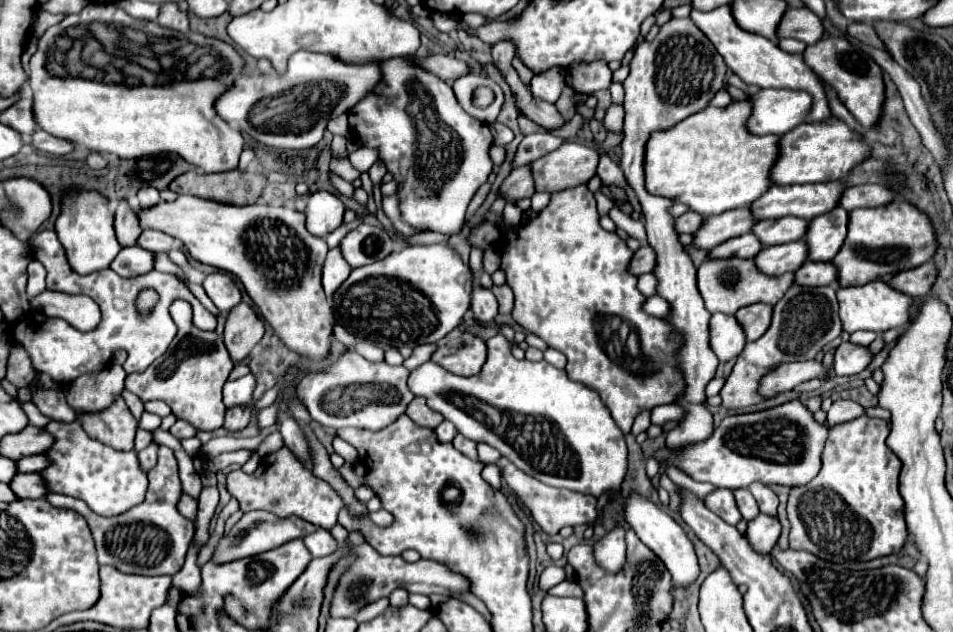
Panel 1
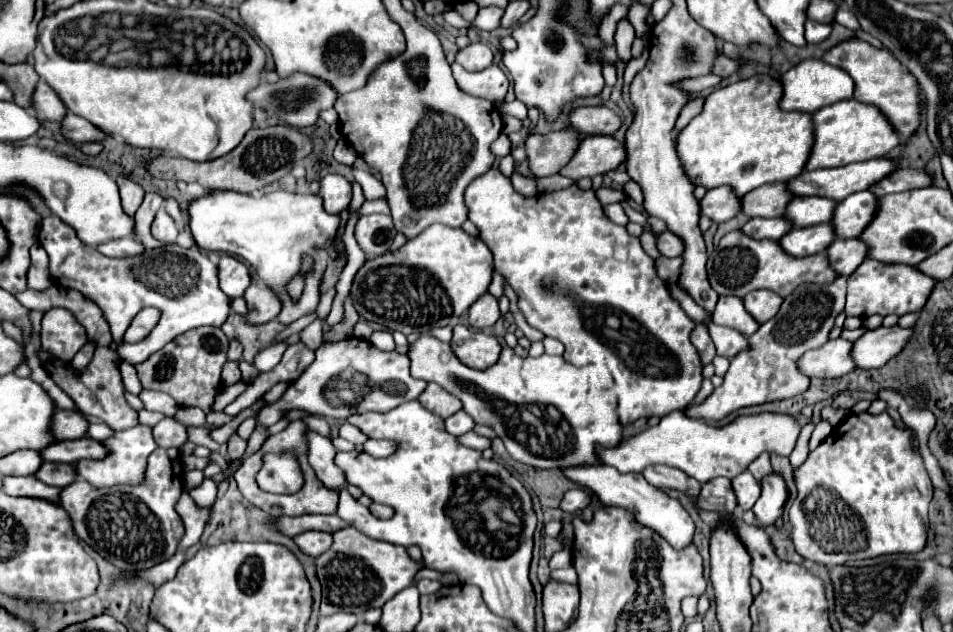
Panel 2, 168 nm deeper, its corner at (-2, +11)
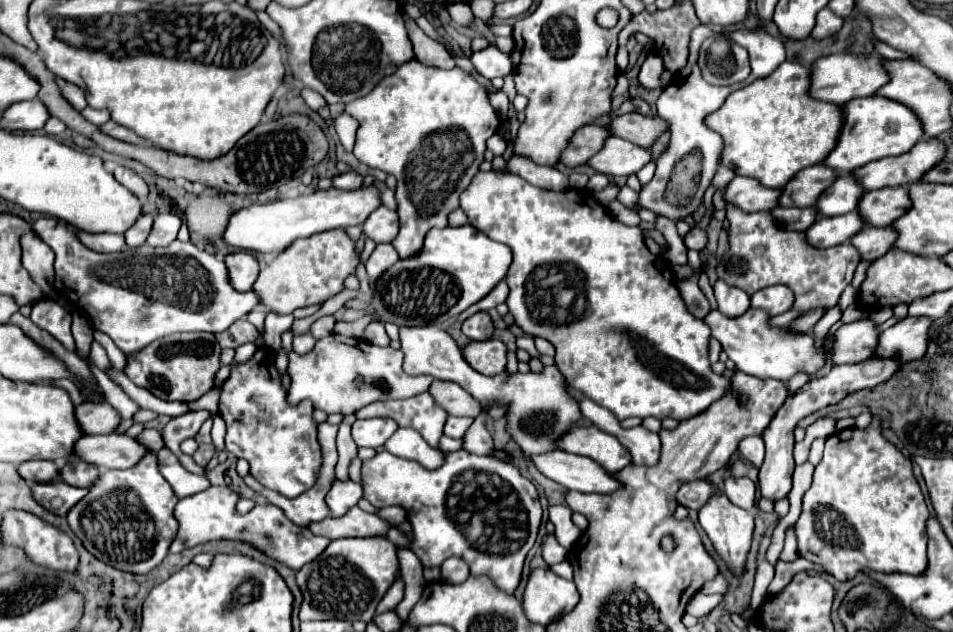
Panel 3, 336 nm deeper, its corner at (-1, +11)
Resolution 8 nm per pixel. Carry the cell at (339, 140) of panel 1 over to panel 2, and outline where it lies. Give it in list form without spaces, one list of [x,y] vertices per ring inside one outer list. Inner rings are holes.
[[[352,168],[352,174],[354,174],[354,180],[362,186],[366,200],[376,200],[376,198],[386,196],[384,184],[378,178],[374,178],[372,174],[360,174],[360,170],[356,170],[356,168]]]

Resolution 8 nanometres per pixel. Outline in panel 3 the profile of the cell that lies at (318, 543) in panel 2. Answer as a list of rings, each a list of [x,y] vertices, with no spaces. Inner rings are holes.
[[[209,486],[199,494],[179,500],[175,506],[175,520],[179,522],[179,530],[171,544],[171,552],[183,552],[185,548],[193,548],[211,540],[239,540],[255,546],[259,552],[263,552],[263,556],[297,572],[301,566],[315,560],[331,542],[323,536],[311,534],[311,530],[307,528],[289,522],[283,510],[279,510],[277,506],[263,504],[255,506],[247,514],[237,514],[237,502],[239,494],[229,486]]]

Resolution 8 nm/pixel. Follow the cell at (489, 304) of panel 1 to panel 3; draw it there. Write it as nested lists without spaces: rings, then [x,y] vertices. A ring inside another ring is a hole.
[[[477,312],[463,322],[463,334],[469,340],[489,340],[493,336],[493,322],[487,312]]]

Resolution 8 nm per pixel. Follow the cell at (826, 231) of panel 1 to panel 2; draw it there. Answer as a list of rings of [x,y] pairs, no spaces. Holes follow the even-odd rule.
[[[868,190],[856,192],[846,200],[838,202],[832,218],[838,238],[858,238],[858,234],[868,226],[876,212],[876,196]]]

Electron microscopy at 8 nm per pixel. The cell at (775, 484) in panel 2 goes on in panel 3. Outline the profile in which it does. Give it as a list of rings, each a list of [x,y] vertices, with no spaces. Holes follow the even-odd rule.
[[[871,356],[859,364],[833,366],[827,376],[813,378],[805,386],[801,386],[797,392],[789,394],[787,400],[783,402],[783,406],[773,416],[773,420],[769,422],[769,426],[763,430],[763,440],[765,440],[765,448],[767,448],[765,462],[763,462],[761,472],[759,472],[759,486],[761,486],[763,498],[781,500],[791,490],[791,476],[793,476],[793,468],[795,468],[795,462],[793,462],[793,444],[795,444],[793,430],[801,418],[809,416],[809,414],[825,408],[825,406],[841,402],[851,392],[857,392],[863,388],[875,388],[883,382],[887,382],[895,374],[895,370],[899,370],[899,366],[901,366],[901,362],[897,358],[875,358],[875,356]]]

